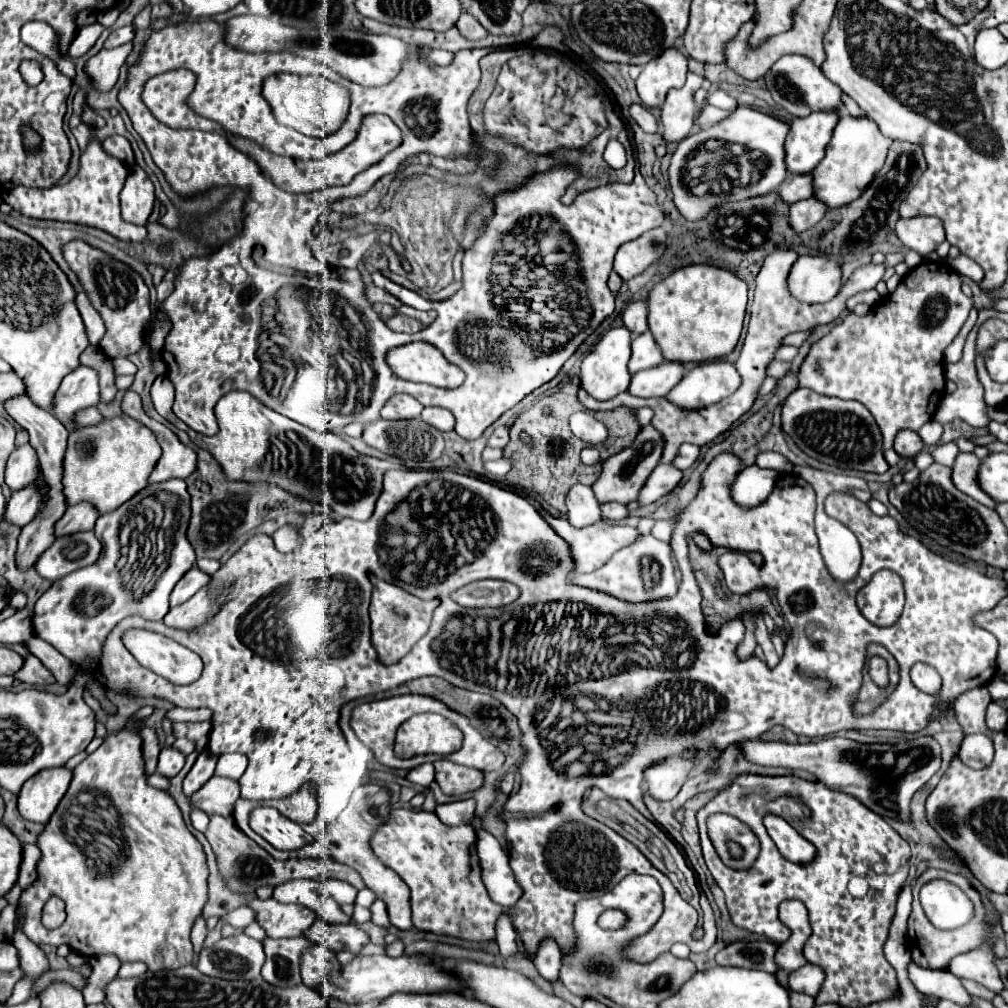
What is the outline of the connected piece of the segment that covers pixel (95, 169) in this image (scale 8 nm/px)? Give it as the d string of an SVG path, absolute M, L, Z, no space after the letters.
M97 140L89 142L87 150L81 154L81 168L79 174L69 182L61 186L53 186L49 190L37 190L37 188L23 188L15 186L11 192L3 194L3 200L17 212L21 212L27 218L35 220L59 220L59 222L75 222L85 226L101 228L121 240L133 240L139 242L139 236L147 236L145 230L139 226L133 226L129 222L123 222L121 208L119 208L119 192L123 188L129 169L117 158L111 158L103 152L101 144Z

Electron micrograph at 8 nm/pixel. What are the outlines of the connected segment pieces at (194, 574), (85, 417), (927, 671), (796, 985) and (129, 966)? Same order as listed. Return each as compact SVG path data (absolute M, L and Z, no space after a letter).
M193 566L187 572L187 576L183 576L183 580L179 580L179 584L173 588L173 592L171 592L171 606L177 606L177 604L183 604L185 600L189 600L203 586L207 586L209 580L211 580L211 576L207 576L197 566Z
M89 407L79 411L74 420L80 428L100 423L103 420L103 416L96 407Z
M913 664L909 676L911 676L911 682L915 682L915 686L923 692L937 694L937 690L941 688L941 677L937 674L937 670L929 664Z
M807 964L791 972L791 990L817 996L817 992L823 986L823 980L825 980L825 972L813 964Z
M125 962L121 968L119 968L119 976L123 978L131 978L131 976L139 976L147 970L147 966L143 962Z

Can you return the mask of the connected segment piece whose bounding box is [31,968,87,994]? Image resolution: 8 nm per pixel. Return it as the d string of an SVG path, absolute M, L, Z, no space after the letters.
M65 968L65 970L47 970L45 974L41 974L37 978L37 982L33 984L31 992L33 994L41 994L49 984L53 982L65 982L65 984L71 984L75 990L83 990L87 986L87 978L79 972L79 970L73 970L73 968Z

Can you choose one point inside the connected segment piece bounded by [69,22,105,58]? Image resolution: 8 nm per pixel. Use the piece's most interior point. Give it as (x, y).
(88, 36)

